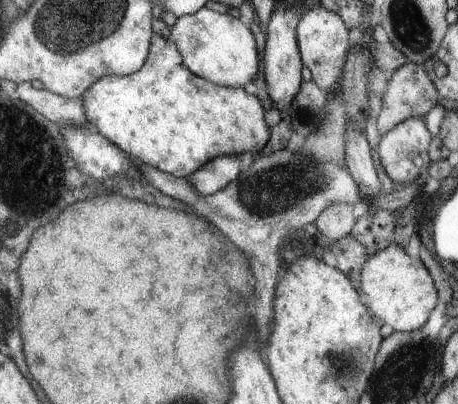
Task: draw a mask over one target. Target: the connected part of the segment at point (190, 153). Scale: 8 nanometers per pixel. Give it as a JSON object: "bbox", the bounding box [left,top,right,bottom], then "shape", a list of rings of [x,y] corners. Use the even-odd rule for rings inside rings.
{"bbox":[80,34,269,179],"shape":[[[157,34],[151,39],[151,52],[146,56],[146,62],[137,72],[125,76],[101,76],[80,98],[88,125],[103,138],[147,166],[179,179],[191,175],[216,156],[240,155],[242,152],[255,155],[255,150],[265,146],[269,134],[257,98],[243,92],[243,88],[221,86],[198,77],[183,64],[174,41]]]}

